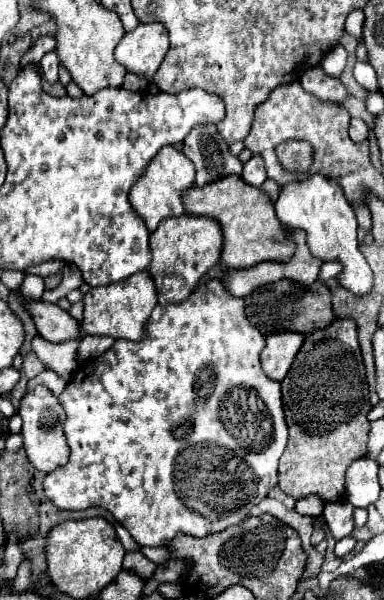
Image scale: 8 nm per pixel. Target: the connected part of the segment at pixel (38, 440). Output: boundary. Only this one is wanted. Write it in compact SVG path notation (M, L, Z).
M37 385L35 389L25 391L23 399L19 401L19 411L17 413L23 419L21 437L23 437L23 447L25 447L29 463L37 471L43 471L43 473L51 473L59 465L65 465L67 457L69 457L67 437L63 435L63 425L65 425L67 415L63 411L63 405L59 405L57 395L53 395L51 389L47 389L45 385Z

